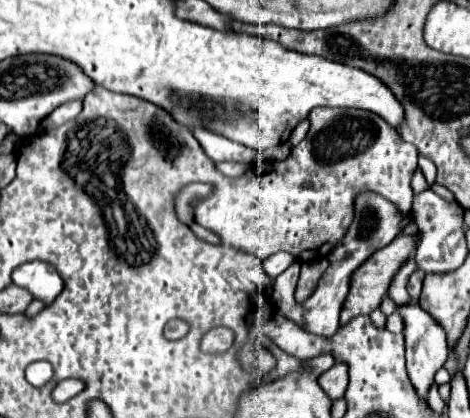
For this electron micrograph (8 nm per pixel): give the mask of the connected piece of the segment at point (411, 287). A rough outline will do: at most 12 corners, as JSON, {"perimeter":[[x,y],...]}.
{"perimeter":[[411,273],[407,281],[407,291],[413,301],[421,295],[423,273]]}

